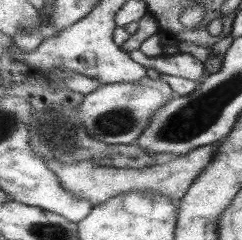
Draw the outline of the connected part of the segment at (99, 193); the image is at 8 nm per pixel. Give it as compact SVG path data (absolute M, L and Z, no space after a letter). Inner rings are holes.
M218 143L195 148L165 164L157 164L139 169L126 169L117 167L105 167L94 161L80 161L79 163L61 163L58 159L45 159L48 166L59 176L61 183L76 196L92 203L93 207L101 205L118 195L133 190L147 190L159 192L173 201L180 201L189 191L191 184L198 175L210 165L214 158Z

